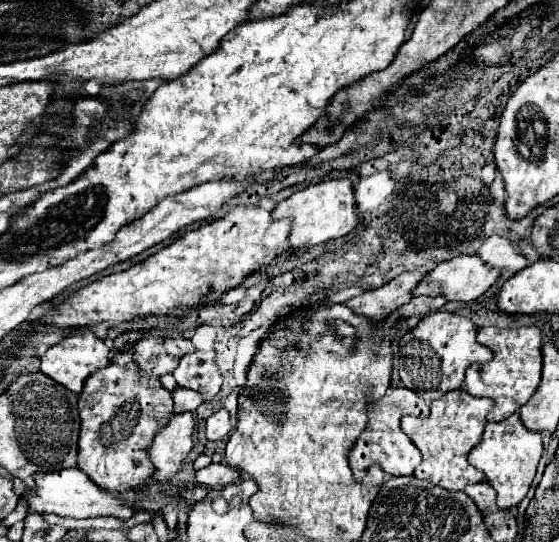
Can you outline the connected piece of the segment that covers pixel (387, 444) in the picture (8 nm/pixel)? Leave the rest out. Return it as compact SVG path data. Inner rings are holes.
M390 387L382 399L368 403L368 423L360 437L356 439L354 447L348 453L350 469L354 473L354 479L362 479L364 471L376 463L382 467L382 471L400 477L400 475L412 475L414 469L420 465L422 455L416 449L416 445L408 439L408 435L400 429L400 417L402 415L414 415L415 417L428 417L430 405L416 395L416 391L410 391L408 387Z

